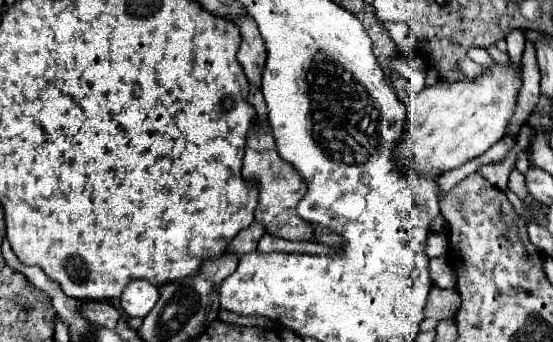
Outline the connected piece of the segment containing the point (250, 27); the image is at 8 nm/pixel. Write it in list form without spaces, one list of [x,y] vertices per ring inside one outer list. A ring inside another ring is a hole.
[[[243,16],[241,20],[233,20],[233,22],[237,22],[237,26],[241,28],[241,38],[243,38],[243,46],[237,52],[237,60],[245,70],[247,82],[251,86],[259,86],[267,60],[267,48],[263,44],[263,38],[251,16]]]

